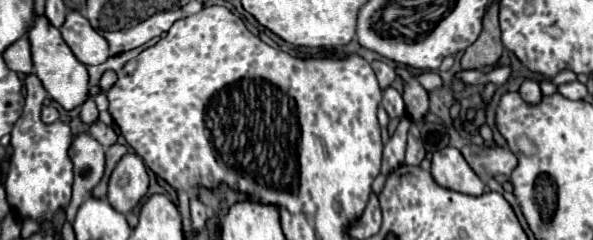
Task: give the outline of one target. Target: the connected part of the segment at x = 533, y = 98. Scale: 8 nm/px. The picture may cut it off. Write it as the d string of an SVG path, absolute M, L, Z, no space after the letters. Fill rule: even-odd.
M524 80L522 86L520 86L520 96L522 100L526 100L526 104L534 106L538 104L538 100L542 100L542 92L540 92L540 86L532 80Z

